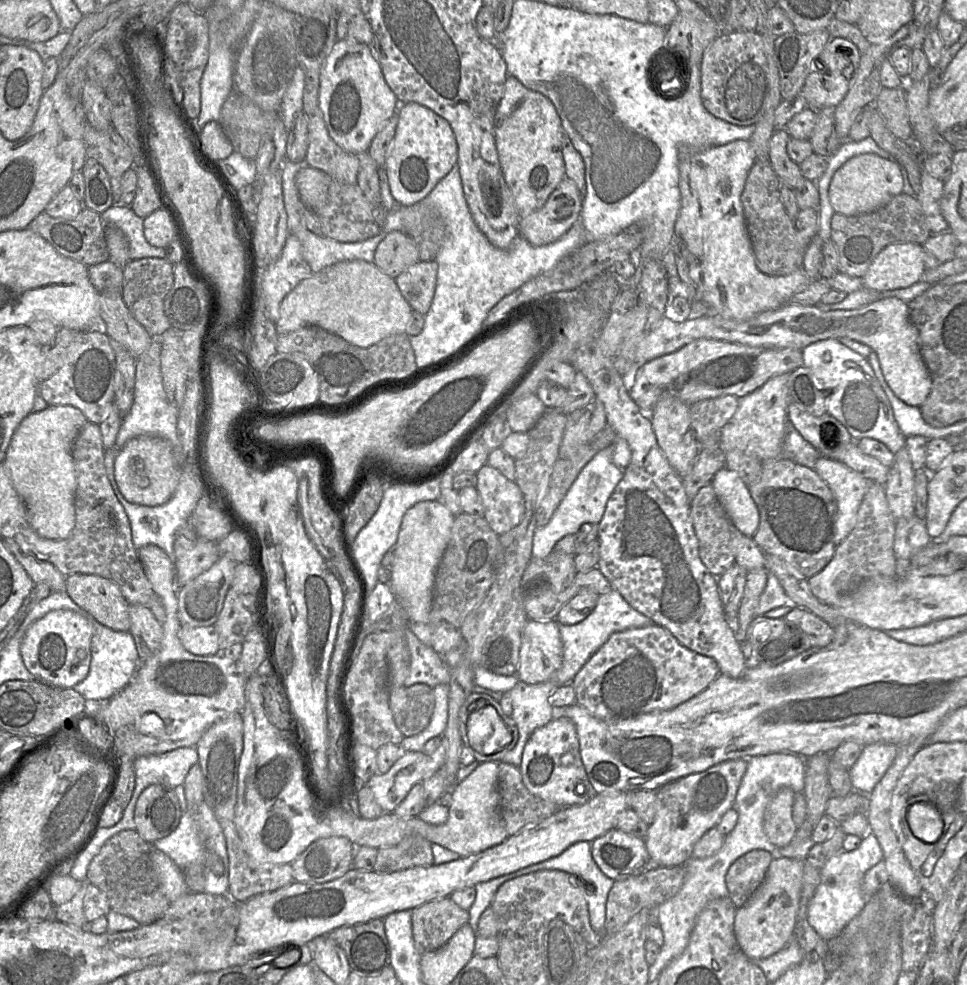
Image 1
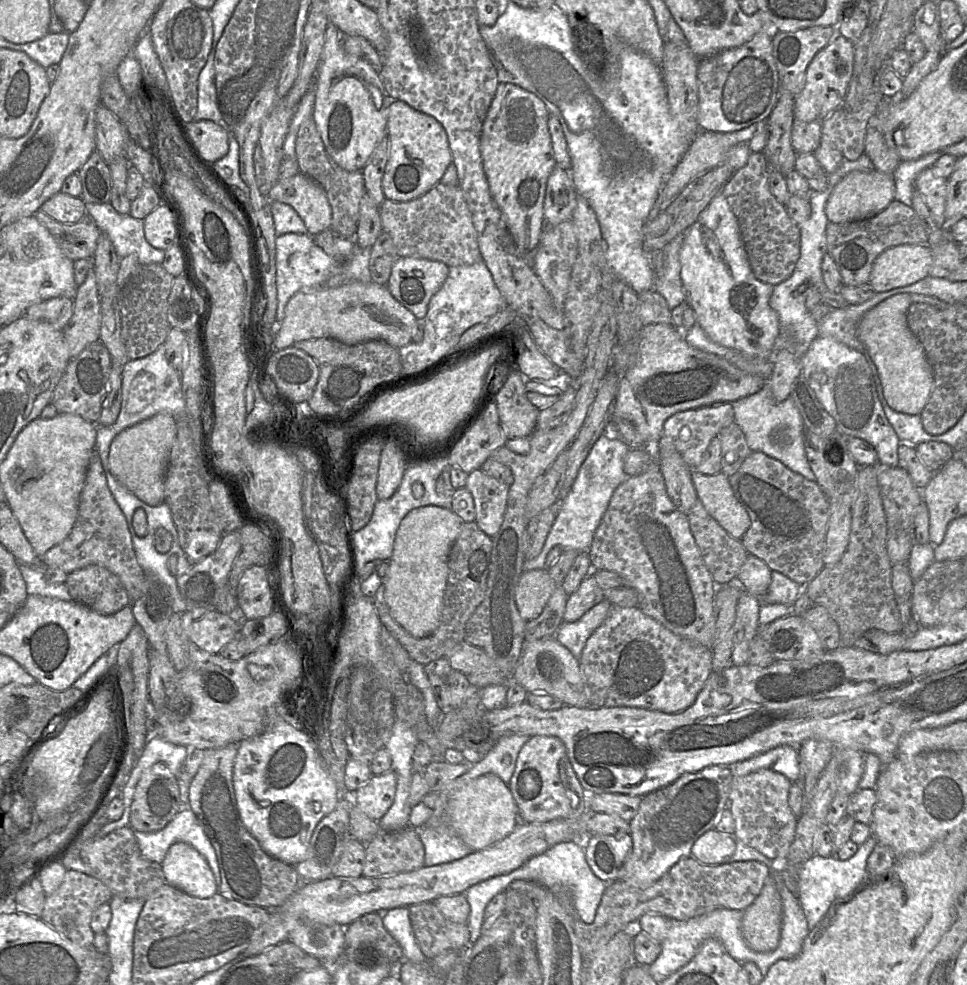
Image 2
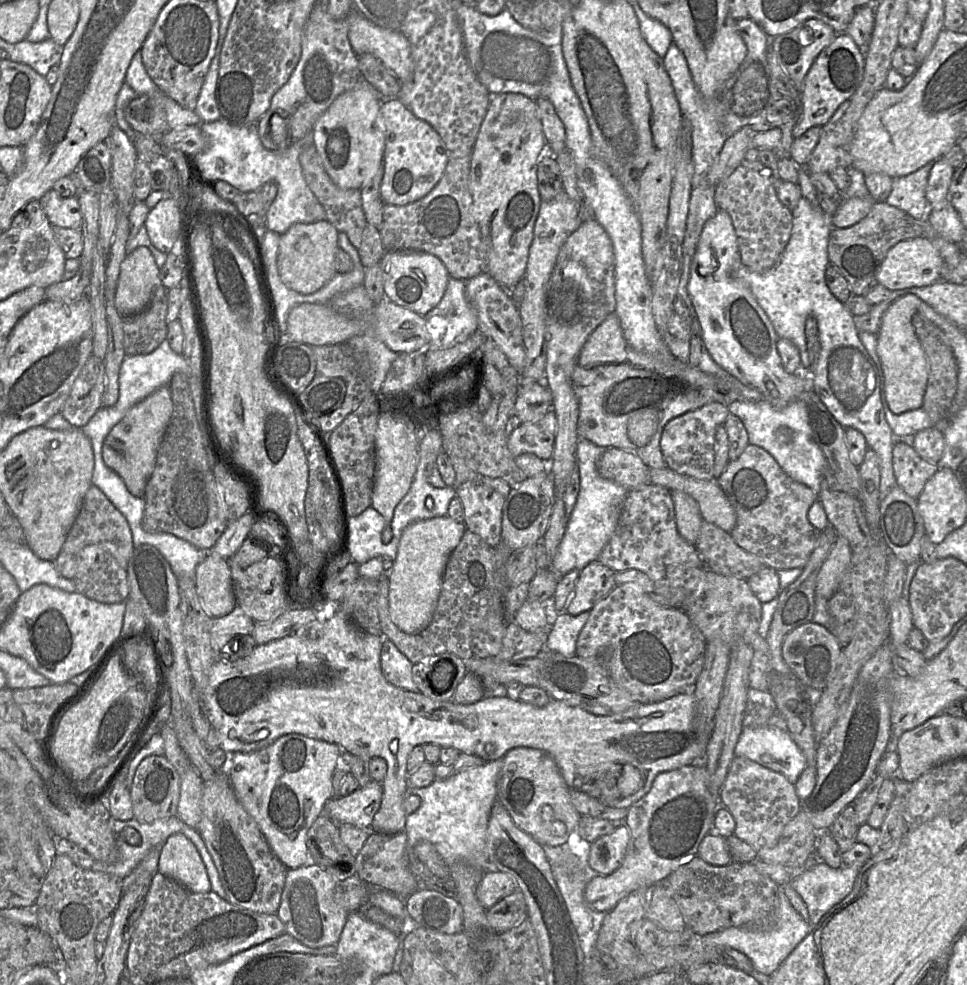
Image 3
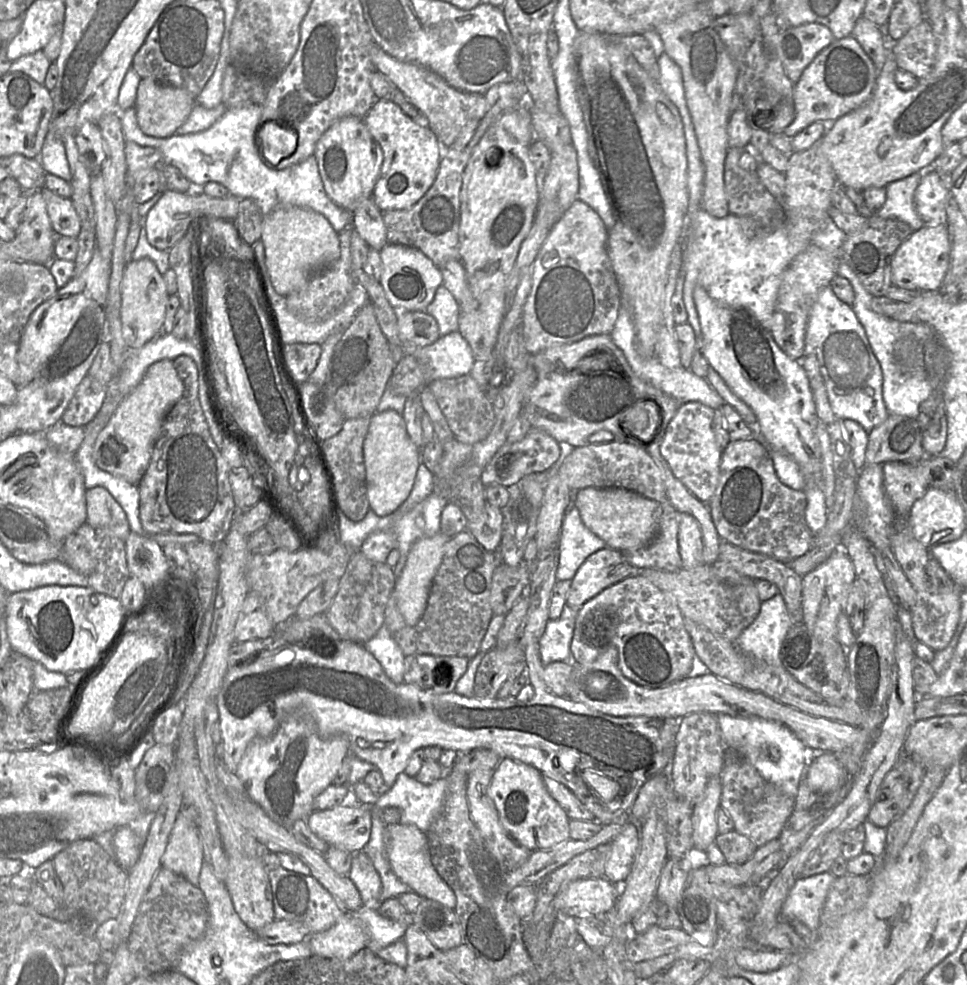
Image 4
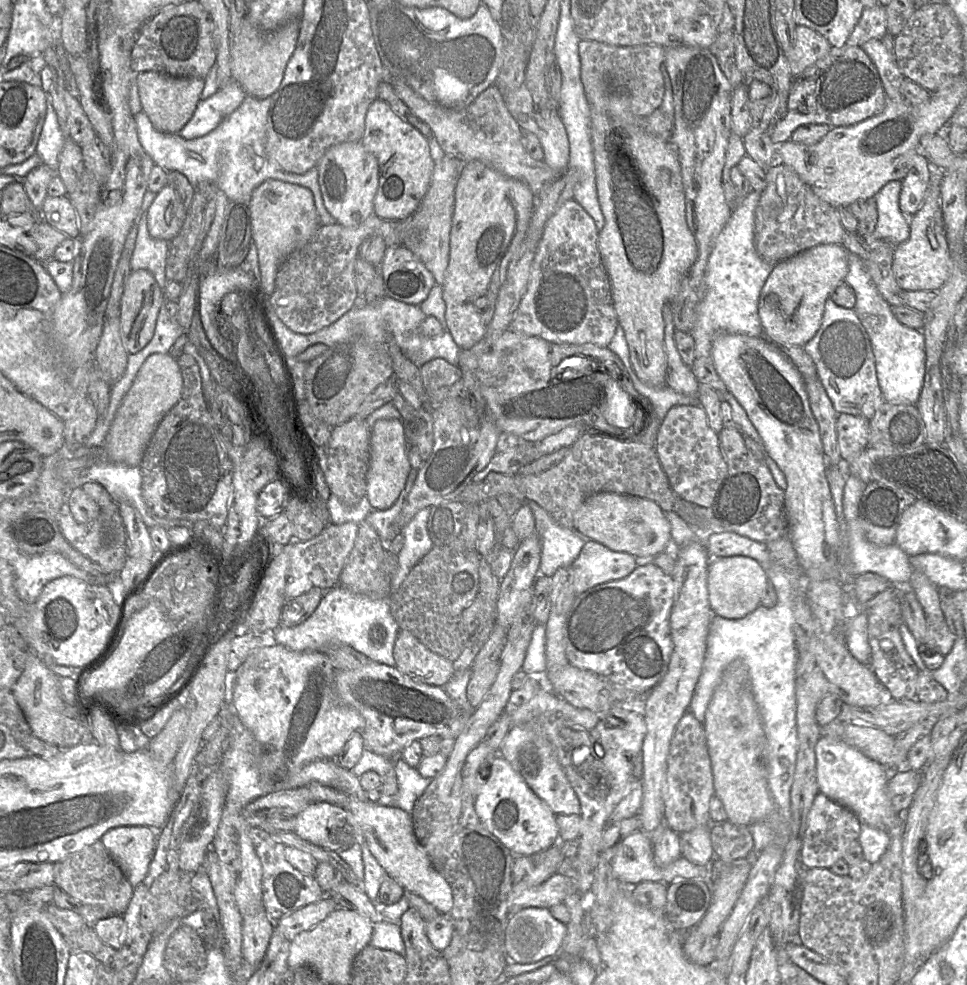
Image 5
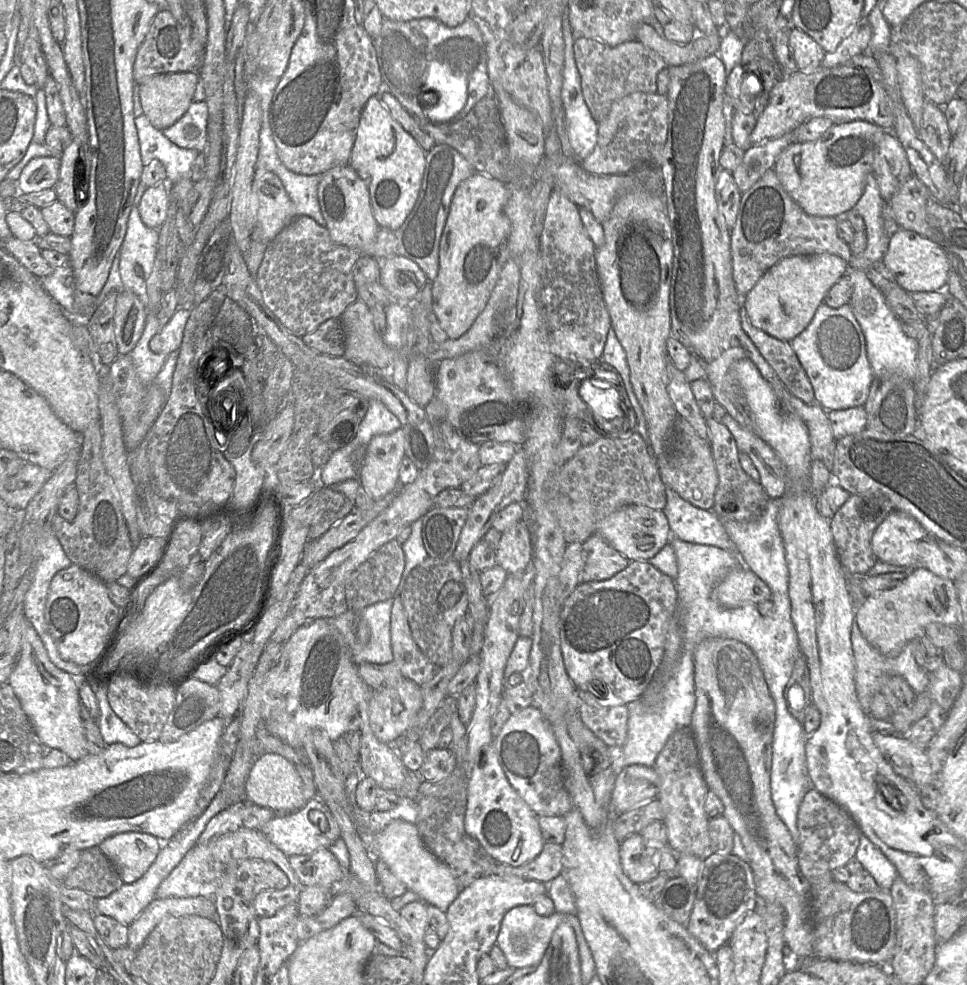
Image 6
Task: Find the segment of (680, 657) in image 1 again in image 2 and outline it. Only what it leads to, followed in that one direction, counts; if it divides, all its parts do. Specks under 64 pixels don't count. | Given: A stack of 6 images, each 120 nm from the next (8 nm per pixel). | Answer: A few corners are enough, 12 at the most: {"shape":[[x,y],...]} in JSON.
{"shape":[[613,605],[579,659],[591,707],[676,713],[711,650]]}

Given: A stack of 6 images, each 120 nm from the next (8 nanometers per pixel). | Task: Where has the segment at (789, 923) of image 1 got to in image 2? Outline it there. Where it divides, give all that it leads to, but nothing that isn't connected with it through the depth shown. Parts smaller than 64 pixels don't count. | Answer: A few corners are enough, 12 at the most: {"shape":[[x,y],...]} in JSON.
{"shape":[[774,877],[744,910],[741,933],[760,953],[777,948],[782,901]]}

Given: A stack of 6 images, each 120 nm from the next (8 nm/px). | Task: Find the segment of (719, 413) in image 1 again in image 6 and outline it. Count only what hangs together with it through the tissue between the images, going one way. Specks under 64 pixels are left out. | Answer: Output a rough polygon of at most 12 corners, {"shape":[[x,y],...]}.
{"shape":[[678,417],[662,481],[684,500],[713,508],[718,475],[708,439]]}

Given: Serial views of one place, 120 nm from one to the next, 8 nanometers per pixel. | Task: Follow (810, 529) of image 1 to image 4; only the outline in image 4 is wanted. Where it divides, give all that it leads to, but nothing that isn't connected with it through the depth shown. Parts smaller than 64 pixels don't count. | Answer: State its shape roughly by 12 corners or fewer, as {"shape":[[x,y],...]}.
{"shape":[[730,441],[709,512],[721,540],[790,563],[806,496],[767,447]]}

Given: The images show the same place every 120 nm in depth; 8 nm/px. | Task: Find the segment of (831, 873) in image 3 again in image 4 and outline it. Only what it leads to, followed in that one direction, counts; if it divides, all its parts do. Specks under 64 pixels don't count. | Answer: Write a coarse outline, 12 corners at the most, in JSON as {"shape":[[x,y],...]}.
{"shape":[[823,872],[797,879],[780,918],[810,930],[834,878]]}

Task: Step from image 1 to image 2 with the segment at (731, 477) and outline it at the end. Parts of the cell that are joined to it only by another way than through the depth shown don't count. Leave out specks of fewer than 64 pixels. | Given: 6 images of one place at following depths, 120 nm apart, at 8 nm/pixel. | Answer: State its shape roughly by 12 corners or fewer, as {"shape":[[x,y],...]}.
{"shape":[[691,472],[697,498],[733,538],[750,518],[728,476]]}

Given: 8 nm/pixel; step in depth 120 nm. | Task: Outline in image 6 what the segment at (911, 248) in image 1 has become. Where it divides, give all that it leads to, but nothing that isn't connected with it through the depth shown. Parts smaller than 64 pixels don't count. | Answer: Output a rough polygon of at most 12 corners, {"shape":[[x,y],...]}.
{"shape":[[912,230],[891,237],[883,262],[910,294],[945,290],[946,251]]}

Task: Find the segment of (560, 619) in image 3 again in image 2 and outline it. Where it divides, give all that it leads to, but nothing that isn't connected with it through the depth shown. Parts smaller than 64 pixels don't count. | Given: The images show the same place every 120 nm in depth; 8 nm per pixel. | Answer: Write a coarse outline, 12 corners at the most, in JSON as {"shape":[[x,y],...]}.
{"shape":[[604,599],[579,620],[554,637],[579,660],[613,604]]}

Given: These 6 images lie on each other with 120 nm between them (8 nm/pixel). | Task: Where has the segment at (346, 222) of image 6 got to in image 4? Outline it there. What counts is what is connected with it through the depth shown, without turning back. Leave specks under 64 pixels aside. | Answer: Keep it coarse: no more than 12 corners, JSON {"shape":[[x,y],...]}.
{"shape":[[365,118],[336,121],[314,155],[324,190],[353,212],[383,150]]}

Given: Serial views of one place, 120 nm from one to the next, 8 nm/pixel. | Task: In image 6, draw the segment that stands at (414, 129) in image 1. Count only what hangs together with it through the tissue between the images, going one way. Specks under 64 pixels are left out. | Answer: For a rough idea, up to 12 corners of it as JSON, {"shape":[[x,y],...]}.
{"shape":[[378,96],[362,110],[348,164],[379,227],[418,199],[426,152]]}

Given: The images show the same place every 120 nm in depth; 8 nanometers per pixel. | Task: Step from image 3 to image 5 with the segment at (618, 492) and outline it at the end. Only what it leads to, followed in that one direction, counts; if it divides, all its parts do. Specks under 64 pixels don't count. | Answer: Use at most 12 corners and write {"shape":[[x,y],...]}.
{"shape":[[535,502],[539,573],[571,567],[589,539],[559,525]]}

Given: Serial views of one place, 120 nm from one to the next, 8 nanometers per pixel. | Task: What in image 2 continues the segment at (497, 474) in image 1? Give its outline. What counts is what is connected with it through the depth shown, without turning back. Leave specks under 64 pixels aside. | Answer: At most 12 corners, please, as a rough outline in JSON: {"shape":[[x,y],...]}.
{"shape":[[481,468],[465,487],[475,522],[491,538],[504,520],[510,487]]}

